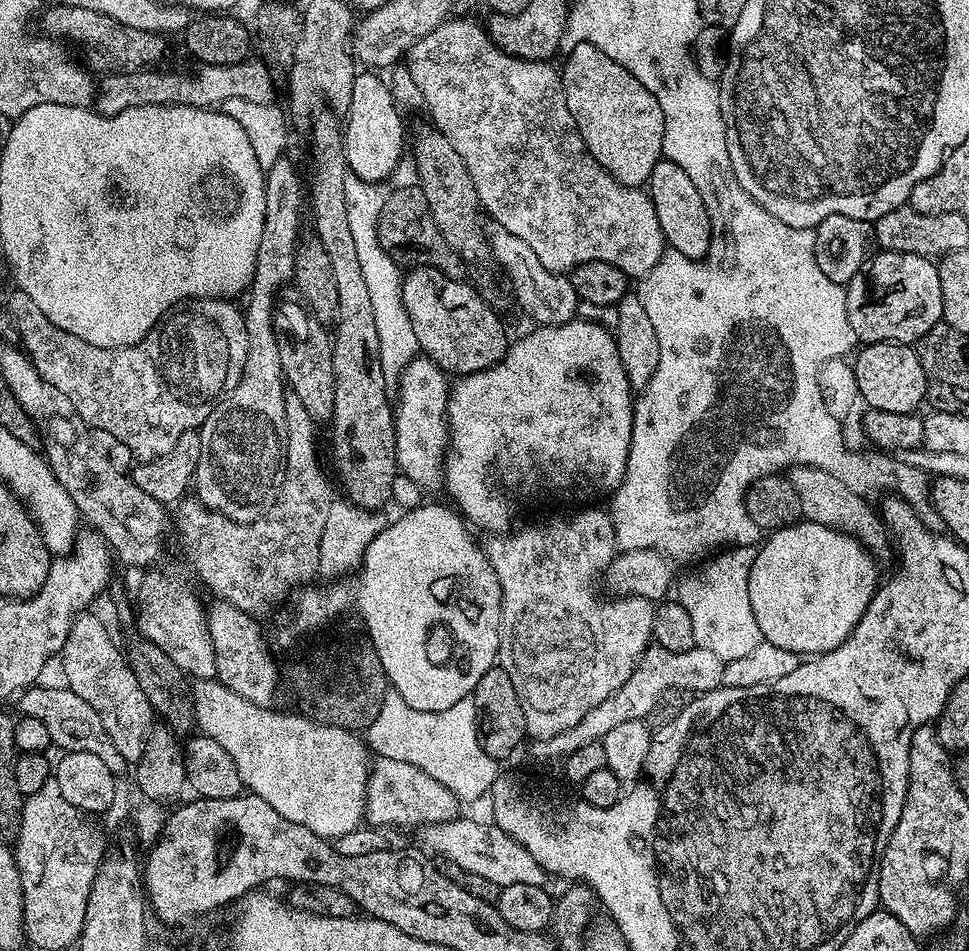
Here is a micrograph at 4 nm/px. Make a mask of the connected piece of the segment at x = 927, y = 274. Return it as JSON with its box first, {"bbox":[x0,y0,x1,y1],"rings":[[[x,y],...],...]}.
{"bbox":[844,251,944,345],"rings":[[[877,251],[860,272],[854,274],[854,278],[850,278],[844,293],[850,326],[854,329],[857,341],[864,344],[915,345],[935,324],[941,323],[944,315],[940,269],[929,257],[918,254]]]}

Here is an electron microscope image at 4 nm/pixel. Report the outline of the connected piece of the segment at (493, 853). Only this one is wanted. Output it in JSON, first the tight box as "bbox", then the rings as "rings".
{"bbox":[418,819,546,888],"rings":[[[464,819],[423,825],[418,832],[421,840],[419,843],[433,857],[455,862],[462,866],[462,870],[470,870],[470,874],[479,874],[489,882],[497,884],[499,888],[514,886],[518,882],[526,882],[526,886],[541,886],[545,883],[546,873],[538,866],[538,862],[534,862],[530,850],[526,850],[517,840],[506,835],[495,822],[483,824],[480,820]]]}

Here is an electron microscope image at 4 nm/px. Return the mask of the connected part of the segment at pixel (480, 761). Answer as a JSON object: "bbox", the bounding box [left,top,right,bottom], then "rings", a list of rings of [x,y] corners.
{"bbox":[378,690,498,802],"rings":[[[390,690],[384,696],[382,710],[378,710],[378,718],[398,718],[400,722],[404,722],[404,726],[412,726],[410,766],[418,766],[418,770],[430,774],[430,778],[434,778],[434,782],[440,782],[442,786],[446,786],[446,790],[450,790],[450,794],[454,794],[457,800],[467,802],[467,800],[480,800],[483,796],[485,799],[491,793],[492,784],[498,775],[498,769],[496,769],[498,762],[494,758],[490,758],[490,754],[486,754],[486,750],[482,750],[476,722],[476,704],[472,699],[454,702],[454,706],[450,706],[450,710],[427,712],[426,710],[414,710],[414,706],[406,706],[404,699]]]}

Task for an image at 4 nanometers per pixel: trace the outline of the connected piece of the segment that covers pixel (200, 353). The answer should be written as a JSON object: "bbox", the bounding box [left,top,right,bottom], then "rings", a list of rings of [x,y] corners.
{"bbox":[6,290,246,462],"rings":[[[19,290],[9,294],[6,311],[15,325],[15,335],[20,338],[23,351],[28,353],[38,374],[42,374],[50,386],[58,386],[58,390],[74,402],[85,424],[109,432],[137,456],[137,461],[143,462],[174,450],[174,442],[178,442],[182,434],[199,429],[212,405],[242,378],[242,366],[246,366],[246,326],[243,311],[232,304],[235,303],[227,299],[181,303],[139,342],[125,348],[90,346],[90,342],[74,338],[74,334],[54,326],[54,322],[38,310],[30,294]]]}

